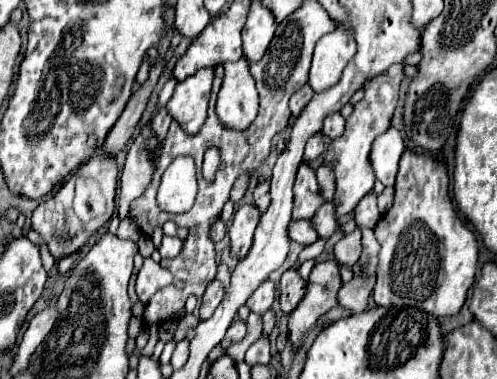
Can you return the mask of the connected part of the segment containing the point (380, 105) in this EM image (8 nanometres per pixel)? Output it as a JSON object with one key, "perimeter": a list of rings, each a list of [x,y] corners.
{"perimeter":[[[394,64],[378,78],[372,78],[370,82],[366,82],[364,98],[354,106],[352,116],[346,120],[344,134],[340,138],[332,140],[332,144],[328,146],[328,150],[324,154],[324,164],[328,164],[334,170],[334,180],[336,180],[336,196],[334,196],[336,218],[350,214],[356,208],[356,204],[368,192],[372,192],[374,170],[370,168],[370,158],[368,158],[370,146],[372,146],[374,138],[380,136],[382,132],[386,132],[390,126],[390,118],[392,118],[396,102],[398,102],[398,90],[400,90],[402,78],[404,78],[402,64]]]}

